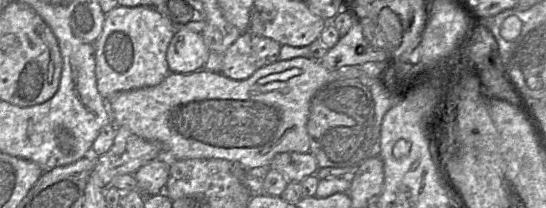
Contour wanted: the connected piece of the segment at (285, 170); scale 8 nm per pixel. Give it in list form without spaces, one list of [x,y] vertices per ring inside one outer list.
[[[283,152],[277,154],[270,163],[273,168],[289,181],[301,182],[319,170],[315,157],[310,153]]]

